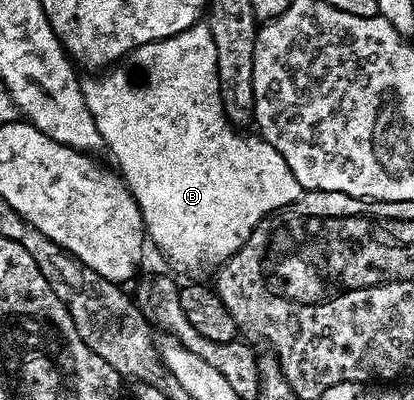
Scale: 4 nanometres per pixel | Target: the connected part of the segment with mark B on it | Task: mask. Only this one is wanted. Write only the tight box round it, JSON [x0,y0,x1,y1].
[84,21,303,271]

